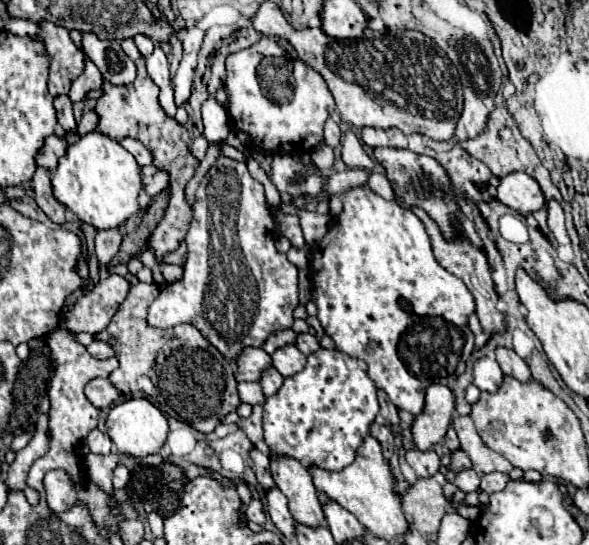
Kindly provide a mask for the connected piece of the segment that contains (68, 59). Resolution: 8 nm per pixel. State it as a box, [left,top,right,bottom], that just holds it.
[36,22,84,96]

